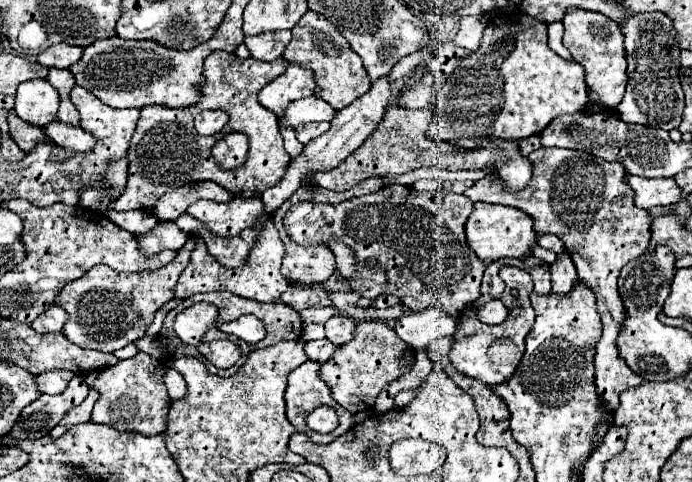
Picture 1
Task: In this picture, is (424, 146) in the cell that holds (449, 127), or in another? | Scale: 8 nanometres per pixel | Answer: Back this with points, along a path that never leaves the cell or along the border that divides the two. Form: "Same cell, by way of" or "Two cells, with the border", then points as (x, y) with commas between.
Two cells, with the border (431, 108), (435, 109), (436, 116), (435, 121), (430, 125), (428, 137), (431, 137), (434, 141), (452, 142), (461, 148), (468, 147)

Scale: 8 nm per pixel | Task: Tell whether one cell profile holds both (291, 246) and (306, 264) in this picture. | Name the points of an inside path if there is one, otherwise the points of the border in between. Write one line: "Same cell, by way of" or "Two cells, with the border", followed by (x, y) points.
Same cell, by way of (297, 257)

